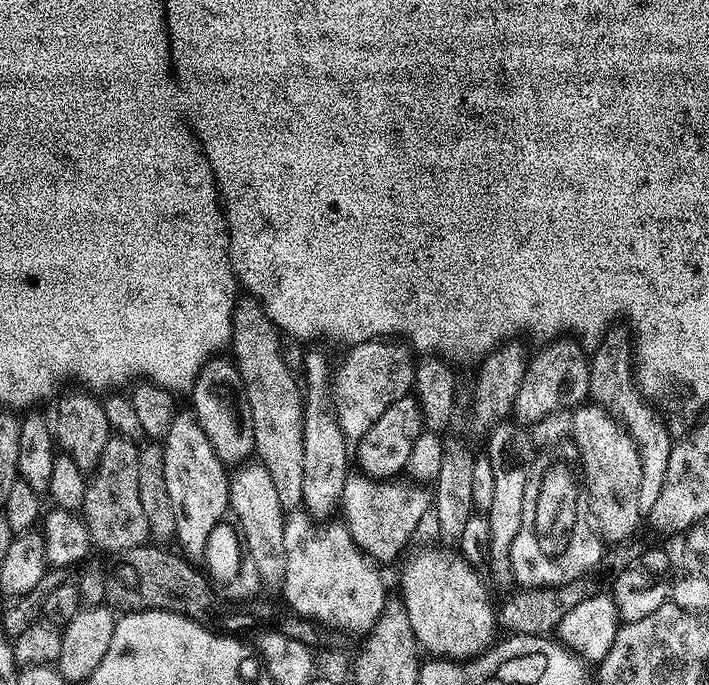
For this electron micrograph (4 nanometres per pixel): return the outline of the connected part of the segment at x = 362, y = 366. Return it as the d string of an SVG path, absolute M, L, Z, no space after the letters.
M388 338L367 340L361 344L353 344L347 349L348 357L345 358L340 368L334 374L334 403L336 417L340 423L340 429L349 442L359 442L370 428L374 426L394 402L405 399L413 391L416 382L417 361L412 360L414 352L407 343L393 342Z

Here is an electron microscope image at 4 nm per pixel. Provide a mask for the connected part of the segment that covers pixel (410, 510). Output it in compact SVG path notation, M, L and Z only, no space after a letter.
M350 474L346 478L346 486L342 486L342 498L340 499L339 511L344 512L344 517L342 517L342 523L345 528L350 530L350 534L354 538L354 542L363 550L365 556L373 562L381 562L380 560L396 560L400 555L403 557L405 555L404 547L408 544L408 539L416 532L416 527L424 520L424 515L431 513L433 511L432 506L432 492L429 491L427 487L421 486L416 482L407 482L408 484L396 484L400 482L389 482L387 480L374 480L370 476L365 476L363 474Z

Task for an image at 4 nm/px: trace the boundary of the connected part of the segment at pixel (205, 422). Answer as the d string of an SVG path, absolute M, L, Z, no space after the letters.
M210 358L192 383L190 411L202 426L214 454L225 466L239 466L255 453L254 418L250 418L250 402L246 398L244 383L231 359Z

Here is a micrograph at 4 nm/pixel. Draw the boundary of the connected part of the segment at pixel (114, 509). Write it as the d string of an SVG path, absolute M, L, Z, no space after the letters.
M112 434L85 486L82 515L93 545L116 554L131 548L143 548L150 540L146 514L138 498L138 444L135 442L127 436Z

